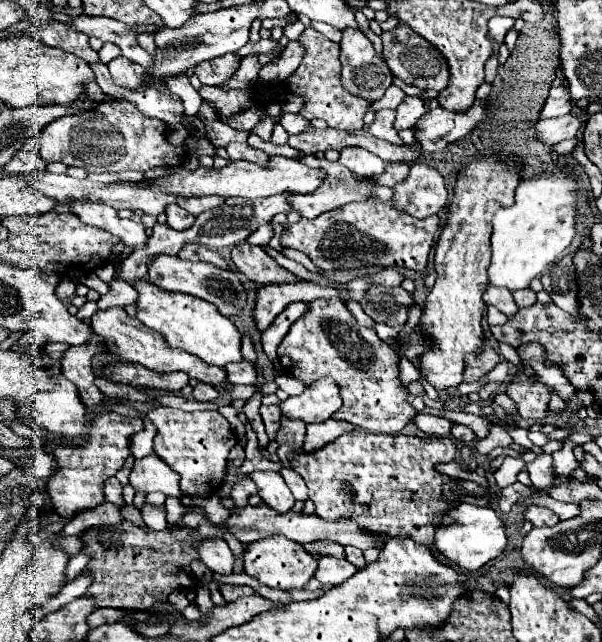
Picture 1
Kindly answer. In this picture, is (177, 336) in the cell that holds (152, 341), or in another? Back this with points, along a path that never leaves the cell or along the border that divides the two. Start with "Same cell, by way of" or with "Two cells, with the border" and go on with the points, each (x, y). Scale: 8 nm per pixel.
Two cells, with the border (136, 318), (144, 326), (163, 334), (171, 347), (185, 350), (214, 366), (224, 367)

